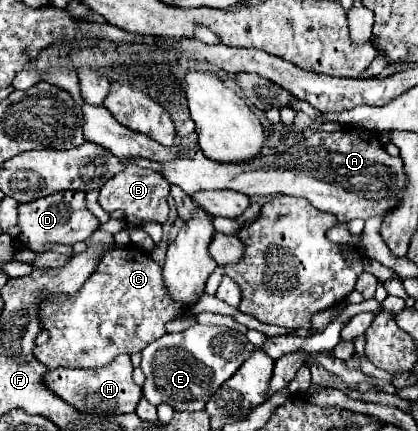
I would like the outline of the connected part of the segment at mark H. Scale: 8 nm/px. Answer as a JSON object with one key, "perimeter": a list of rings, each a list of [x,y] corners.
{"perimeter":[[[120,354],[116,360],[112,360],[108,366],[98,368],[98,370],[86,370],[86,368],[54,368],[46,376],[46,386],[78,408],[80,412],[90,412],[90,414],[126,414],[134,412],[140,398],[142,390],[140,386],[132,380],[132,364],[128,354]]]}

